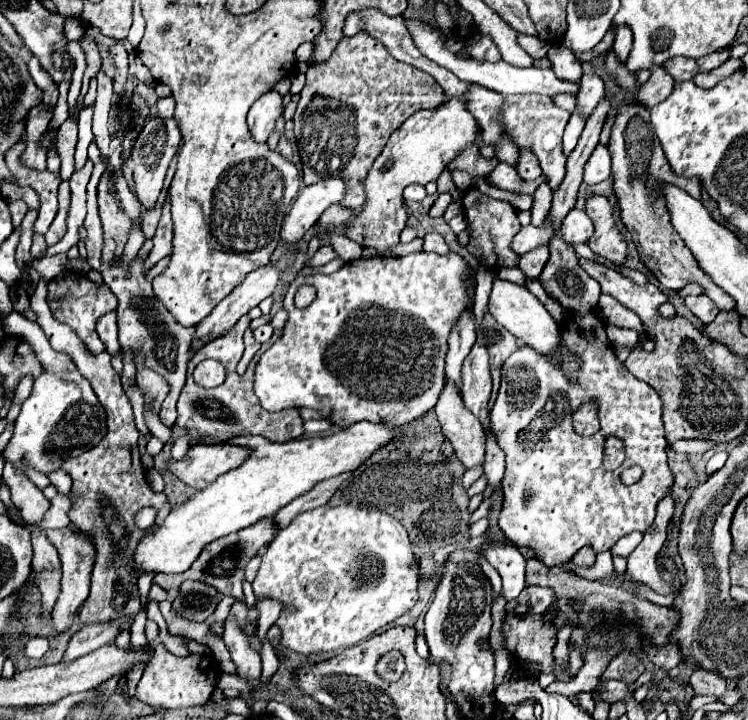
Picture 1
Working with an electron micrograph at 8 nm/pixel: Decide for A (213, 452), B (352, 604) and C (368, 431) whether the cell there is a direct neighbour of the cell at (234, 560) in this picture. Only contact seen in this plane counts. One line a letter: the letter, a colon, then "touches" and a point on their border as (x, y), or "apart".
A: apart
B: touches (270, 542)
C: touches (211, 542)

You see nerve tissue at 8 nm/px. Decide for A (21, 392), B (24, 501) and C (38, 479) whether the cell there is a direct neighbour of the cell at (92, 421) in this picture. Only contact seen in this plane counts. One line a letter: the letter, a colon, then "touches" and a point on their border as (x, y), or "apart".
A: touches (30, 392)
B: touches (13, 465)
C: touches (34, 468)

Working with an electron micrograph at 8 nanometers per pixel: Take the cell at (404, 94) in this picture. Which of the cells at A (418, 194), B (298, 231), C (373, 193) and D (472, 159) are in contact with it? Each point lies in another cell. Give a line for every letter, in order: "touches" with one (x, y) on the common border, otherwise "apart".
A: apart
B: touches (332, 177)
C: touches (385, 145)
D: apart

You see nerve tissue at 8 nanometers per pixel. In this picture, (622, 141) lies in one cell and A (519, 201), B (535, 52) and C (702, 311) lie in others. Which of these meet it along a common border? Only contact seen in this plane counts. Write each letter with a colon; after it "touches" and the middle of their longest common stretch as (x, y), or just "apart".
A: apart
B: apart
C: touches (712, 301)

